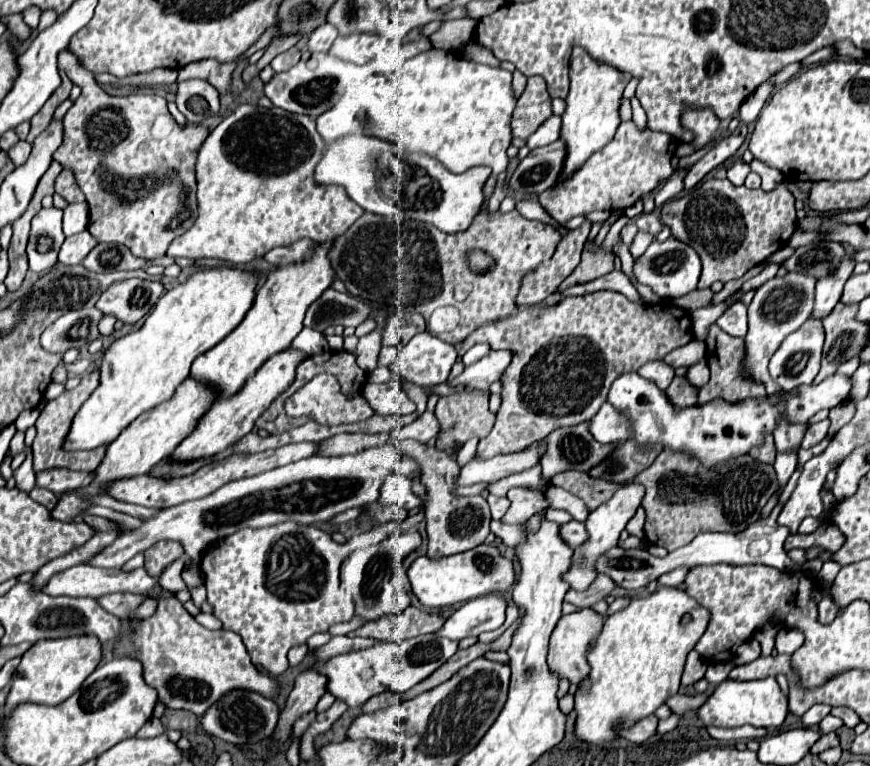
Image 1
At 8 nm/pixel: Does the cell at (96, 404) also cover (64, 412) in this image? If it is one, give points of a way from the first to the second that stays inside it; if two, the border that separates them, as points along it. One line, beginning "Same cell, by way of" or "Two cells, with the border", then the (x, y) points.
Two cells, with the border (99, 371), (101, 372), (100, 385), (77, 411), (70, 431), (66, 436), (65, 449), (69, 451), (88, 451), (107, 445)

